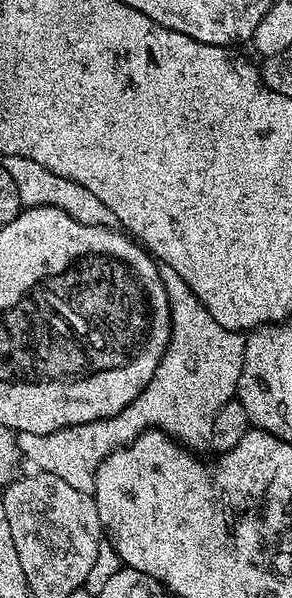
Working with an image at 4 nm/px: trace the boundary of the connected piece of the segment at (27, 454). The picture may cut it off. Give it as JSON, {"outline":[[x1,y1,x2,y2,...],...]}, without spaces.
{"outline":[[157,267,158,281,155,284,157,290,163,294,163,302,169,316,169,330,167,329,166,341,167,341,167,353,163,356,161,366,157,370,157,374,151,379,149,386,143,391,143,394,136,398,135,403,130,404,125,411,119,413,118,416,113,416,108,420,97,420,92,424,83,424,77,428,63,428,60,432,54,432,48,436,37,436,35,434,29,434,28,432,18,433,19,448,22,452,22,459,32,464,36,468,36,473,45,476,56,476,61,478,65,482,69,482,69,486,73,486,73,490,78,492,85,492,88,494,94,493,95,490,95,476,98,474,100,466,103,464,103,459,106,456,111,455,112,452,116,452,118,448,126,448,127,445,134,443,139,436,142,436,144,432,148,430,162,430,170,434,178,443,182,444,184,448,190,450,192,453,202,453,202,448,205,449,210,445,211,439,214,436,214,422,221,410,227,403,236,399,239,391,239,379,243,373,243,345,244,341,240,339,238,335,221,330,214,322,210,320,205,314,205,310,201,310,201,306,197,306,197,302,193,302,191,292,185,290,185,286,181,286,181,282,177,282,177,278,173,278,173,274,169,274,169,270]]}

